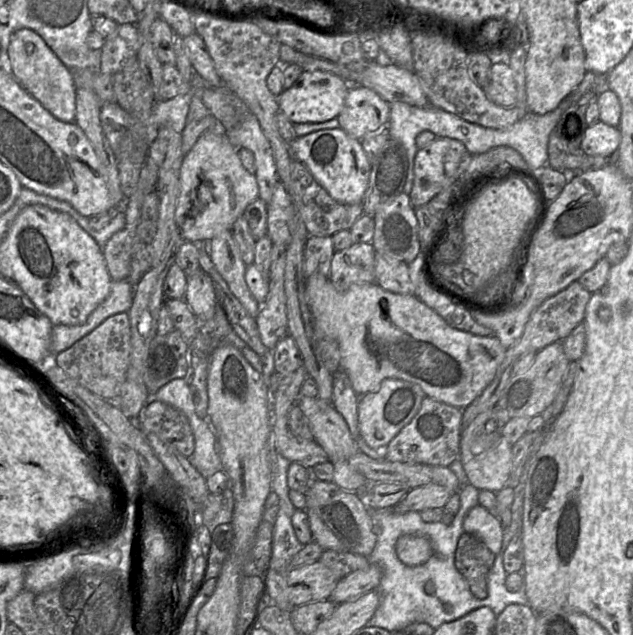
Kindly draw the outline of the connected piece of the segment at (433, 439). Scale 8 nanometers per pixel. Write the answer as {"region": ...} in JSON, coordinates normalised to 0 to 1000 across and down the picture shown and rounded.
{"region":[[[671,624],[659,652],[613,698],[603,717],[621,728],[709,734],[725,721],[731,644]]]}

